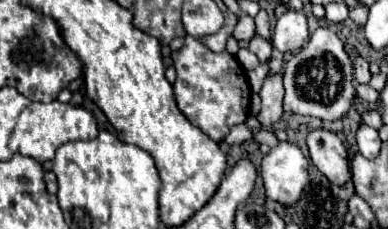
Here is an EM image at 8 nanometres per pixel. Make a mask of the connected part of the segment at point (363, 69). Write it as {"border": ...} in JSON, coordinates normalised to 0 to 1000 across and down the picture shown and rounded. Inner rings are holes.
{"border":[[[920,249],[920,258],[910,266],[910,284],[915,284],[915,345],[920,345],[920,362],[951,371],[951,354],[956,354],[956,319],[951,319],[951,275],[946,275],[941,258]]]}

